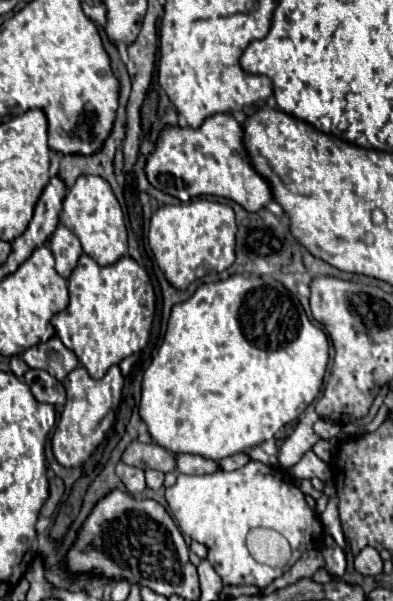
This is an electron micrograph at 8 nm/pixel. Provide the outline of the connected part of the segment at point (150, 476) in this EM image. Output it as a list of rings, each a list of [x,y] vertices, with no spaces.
[[[145,470],[145,480],[151,490],[159,490],[163,486],[163,478],[165,478],[165,474],[159,470]]]

